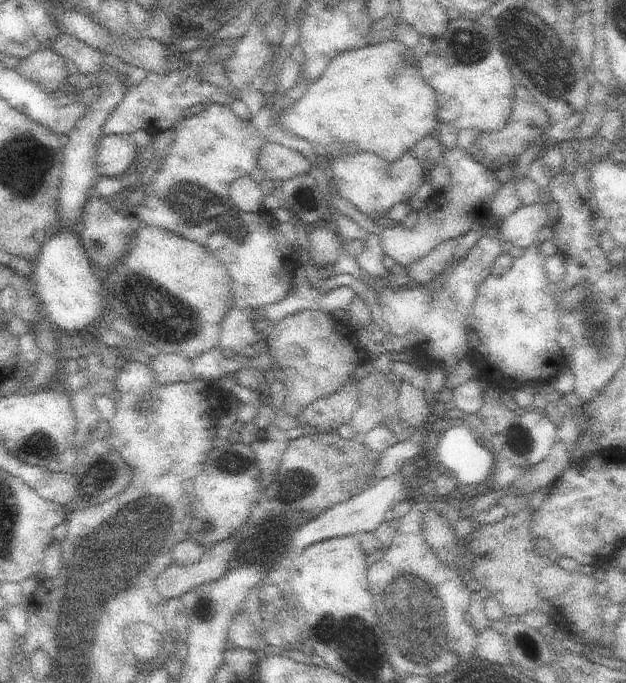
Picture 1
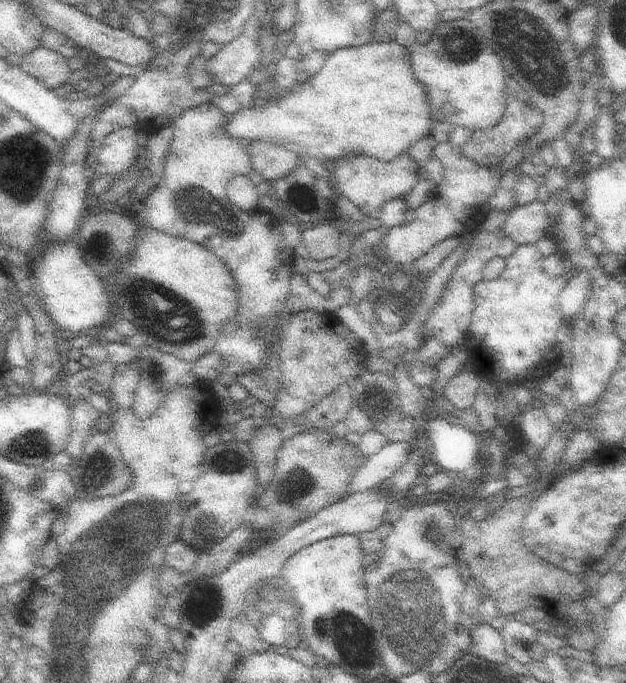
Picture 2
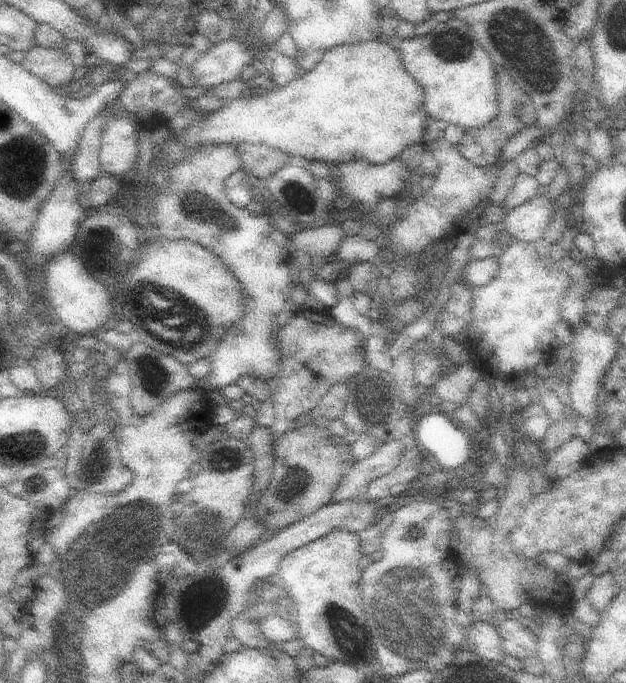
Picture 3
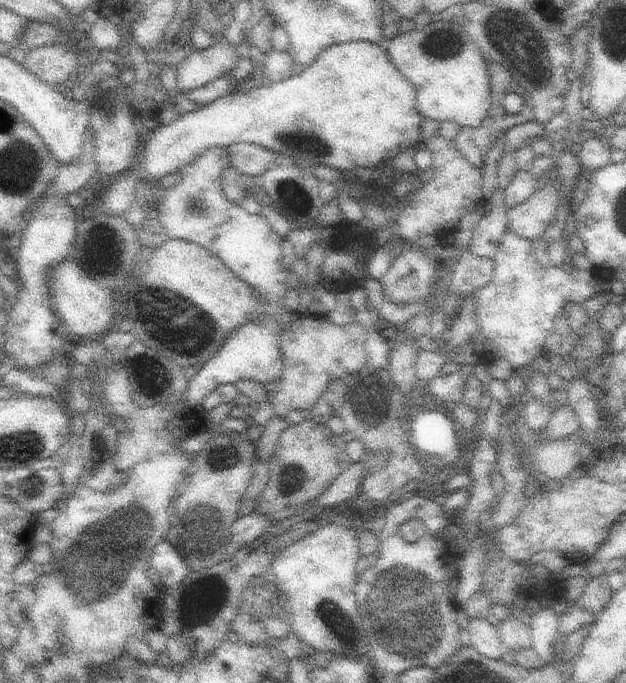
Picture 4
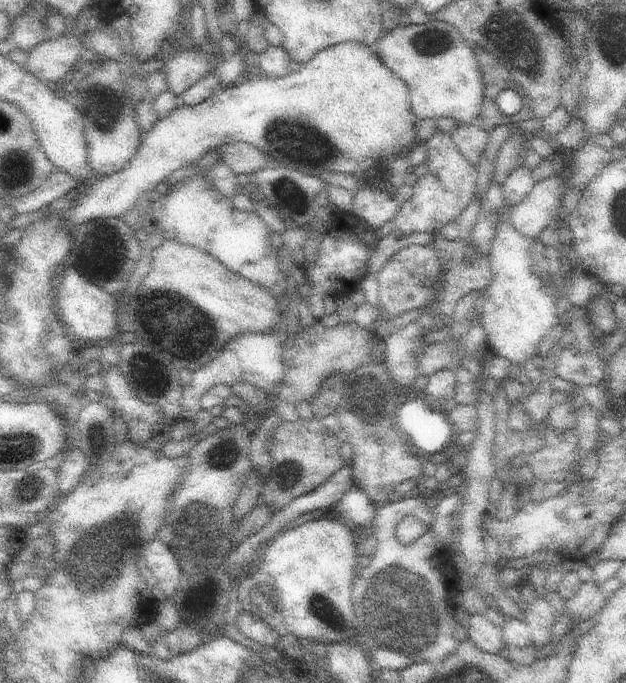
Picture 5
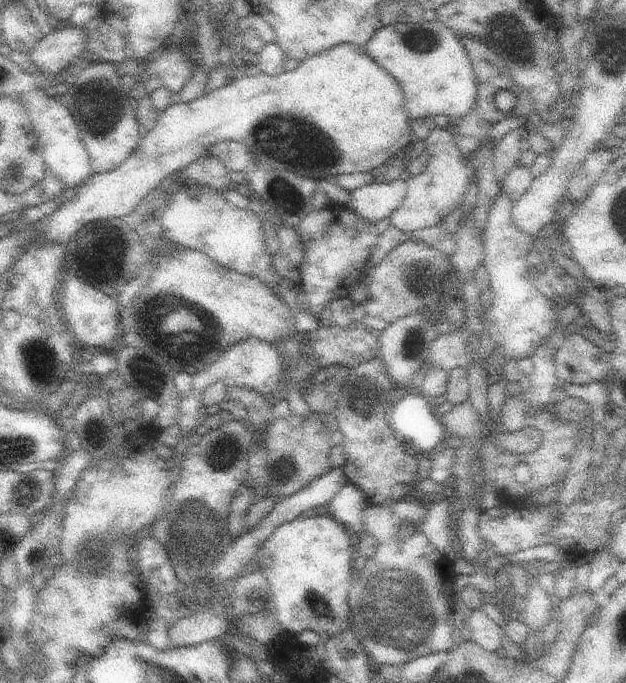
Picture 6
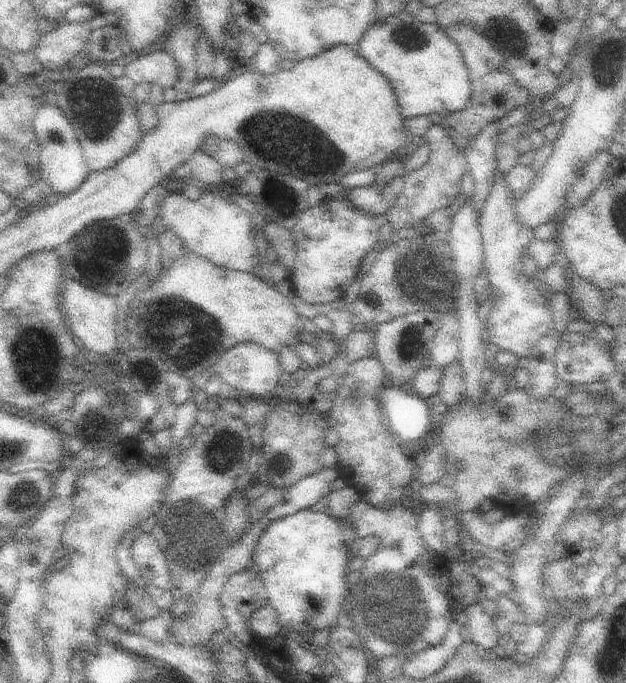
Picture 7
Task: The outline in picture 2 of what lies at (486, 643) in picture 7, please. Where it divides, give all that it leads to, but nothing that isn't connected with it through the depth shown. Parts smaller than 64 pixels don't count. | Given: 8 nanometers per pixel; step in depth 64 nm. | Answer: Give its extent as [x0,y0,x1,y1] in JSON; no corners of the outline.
[469,624,509,664]

